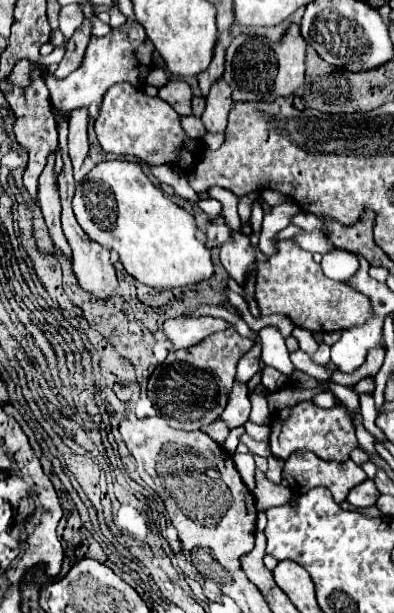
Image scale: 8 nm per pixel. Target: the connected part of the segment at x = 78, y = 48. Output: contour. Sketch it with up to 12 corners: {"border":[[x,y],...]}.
{"border":[[86,18],[68,40],[66,54],[54,72],[68,76],[80,66],[90,38],[92,22]]}

